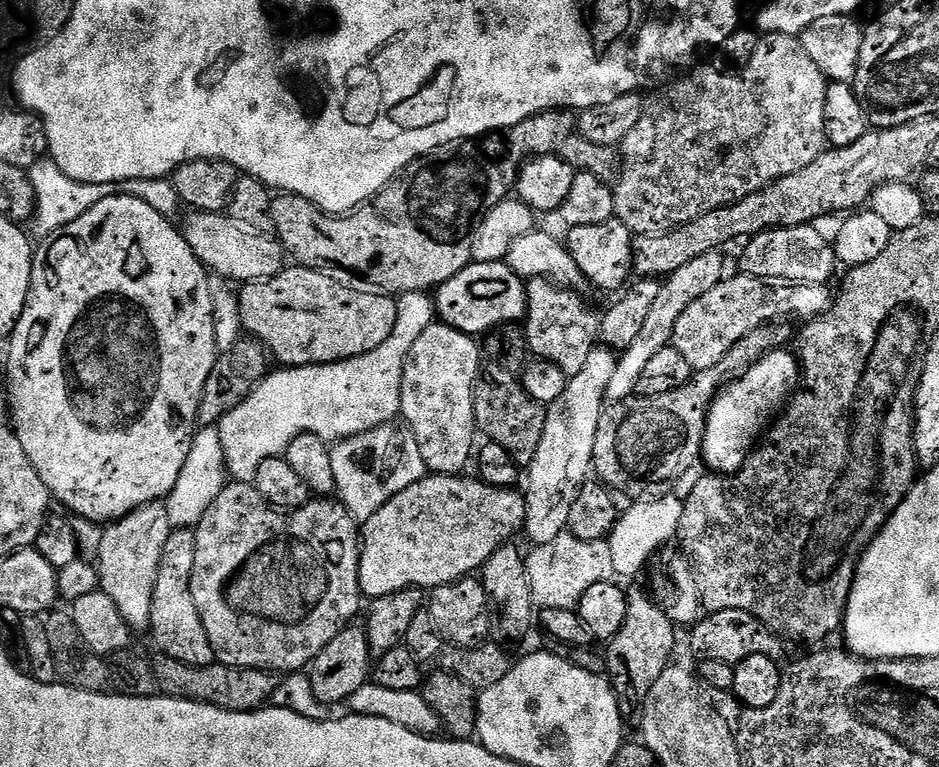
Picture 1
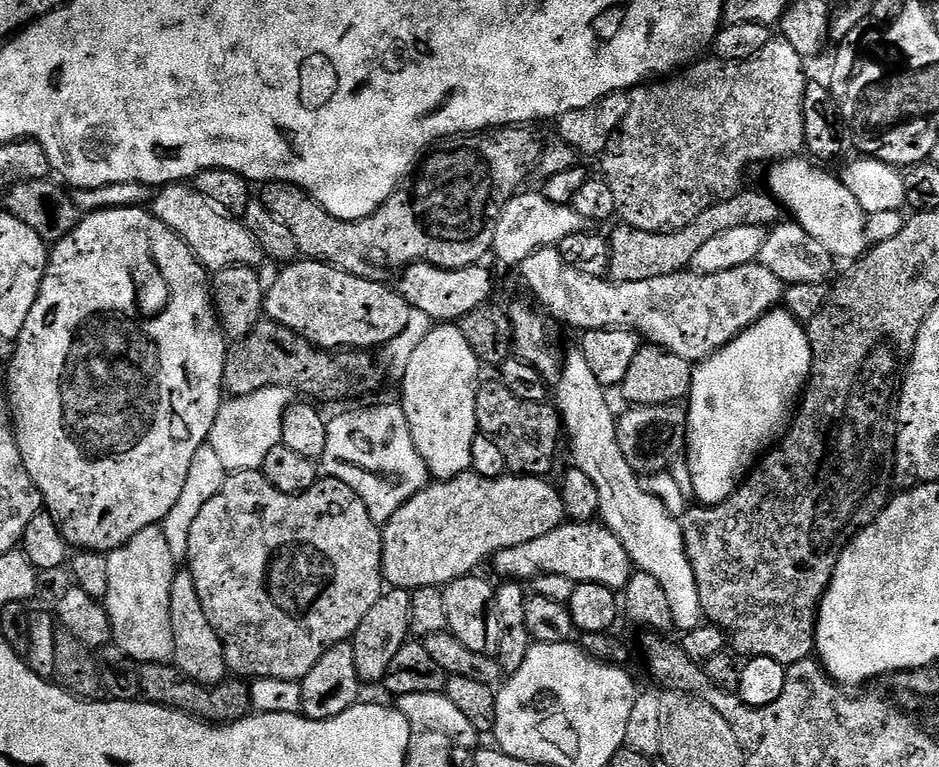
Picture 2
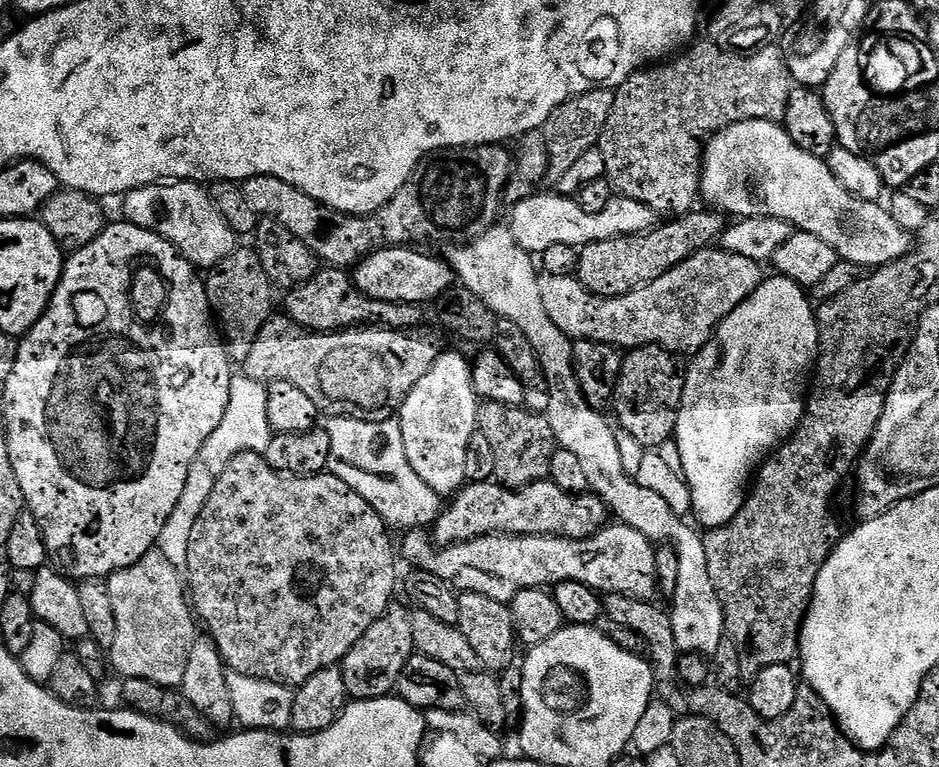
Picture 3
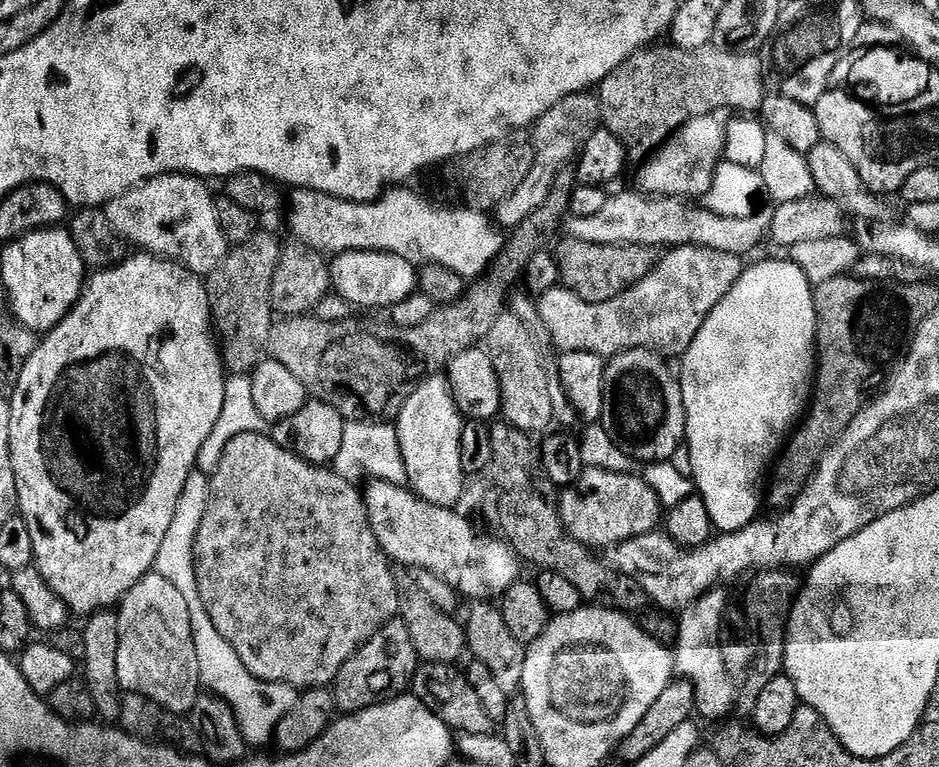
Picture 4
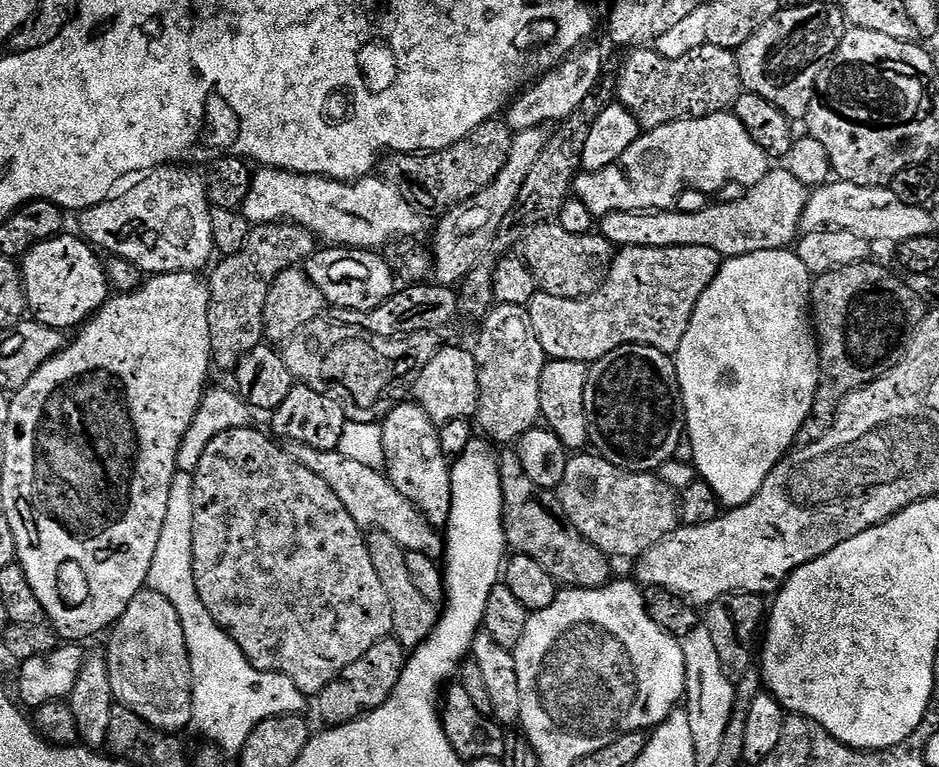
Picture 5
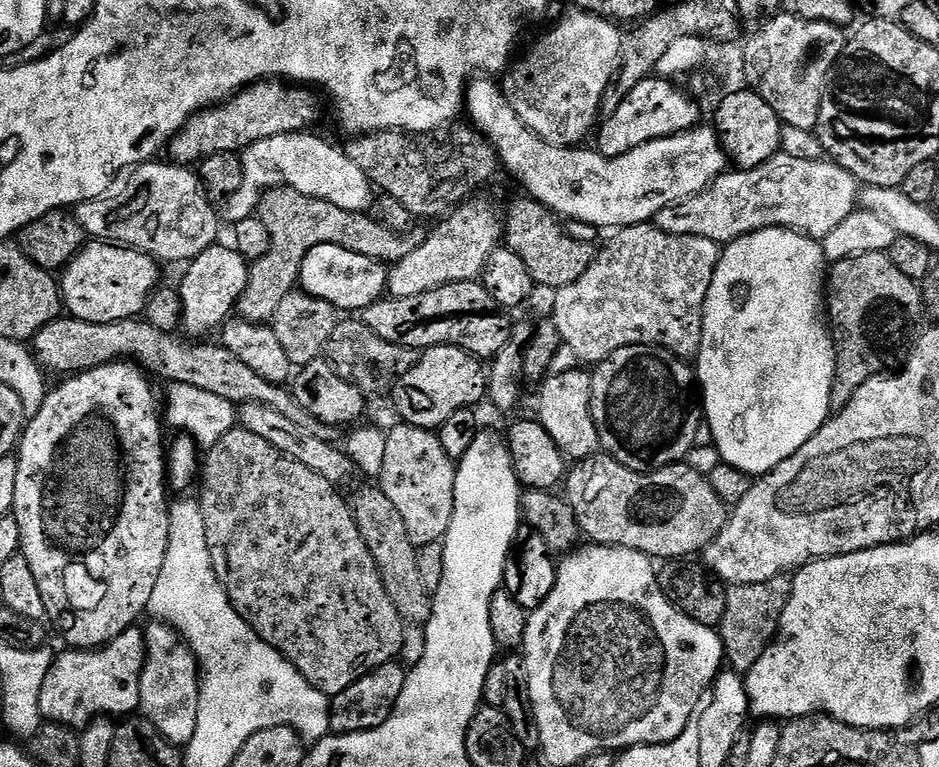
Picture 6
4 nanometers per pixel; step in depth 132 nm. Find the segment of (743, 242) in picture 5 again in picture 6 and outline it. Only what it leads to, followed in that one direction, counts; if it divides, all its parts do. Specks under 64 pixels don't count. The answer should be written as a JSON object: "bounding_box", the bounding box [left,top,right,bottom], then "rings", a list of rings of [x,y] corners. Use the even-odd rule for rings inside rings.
{"bounding_box":[654,154,858,246],"rings":[[[777,154],[757,168],[725,171],[706,191],[678,204],[666,206],[656,215],[654,223],[666,234],[710,238],[715,244],[727,246],[729,242],[748,232],[757,232],[773,226],[792,228],[796,232],[803,232],[805,236],[822,238],[830,234],[830,230],[834,230],[838,222],[846,222],[848,215],[857,211],[857,208],[858,182],[842,165],[828,158],[807,161]]]}

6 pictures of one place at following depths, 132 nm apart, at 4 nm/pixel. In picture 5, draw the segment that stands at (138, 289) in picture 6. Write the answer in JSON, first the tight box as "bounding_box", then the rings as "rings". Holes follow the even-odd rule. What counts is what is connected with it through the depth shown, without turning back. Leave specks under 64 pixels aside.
{"bounding_box":[26,235,110,330],"rings":[[[68,235],[42,242],[28,253],[26,263],[34,275],[40,276],[40,292],[33,291],[30,296],[31,307],[40,311],[39,319],[51,328],[76,330],[108,303],[110,291],[108,272],[100,261],[101,253],[79,235]]]}

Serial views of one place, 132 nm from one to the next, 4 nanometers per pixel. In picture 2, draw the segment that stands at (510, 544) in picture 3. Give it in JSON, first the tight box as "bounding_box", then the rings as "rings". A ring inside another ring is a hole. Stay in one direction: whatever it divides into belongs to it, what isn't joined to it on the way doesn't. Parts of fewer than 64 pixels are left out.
{"bounding_box":[491,522,634,590],"rings":[[[565,522],[550,530],[550,534],[534,538],[534,542],[497,552],[491,557],[491,564],[505,581],[532,582],[539,576],[558,575],[576,584],[601,584],[613,590],[627,588],[634,571],[620,539],[600,522]]]}

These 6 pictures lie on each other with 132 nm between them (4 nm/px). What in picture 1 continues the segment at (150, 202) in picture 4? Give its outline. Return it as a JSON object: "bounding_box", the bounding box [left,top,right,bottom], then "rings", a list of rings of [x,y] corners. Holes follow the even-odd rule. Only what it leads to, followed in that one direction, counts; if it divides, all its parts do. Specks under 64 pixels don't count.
{"bounding_box":[182,211,286,282],"rings":[[[193,211],[191,215],[182,224],[182,235],[209,273],[217,272],[228,280],[239,282],[259,282],[277,276],[285,267],[286,253],[279,239],[261,231],[249,230],[228,214]]]}

